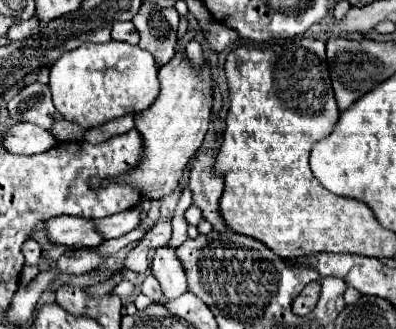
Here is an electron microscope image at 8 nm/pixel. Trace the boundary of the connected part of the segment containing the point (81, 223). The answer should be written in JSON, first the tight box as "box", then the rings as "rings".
{"box":[45,217,103,249],"rings":[[[51,217],[51,221],[45,221],[45,233],[53,245],[67,245],[69,249],[97,247],[103,243],[103,237],[91,225],[91,219],[83,217]]]}

